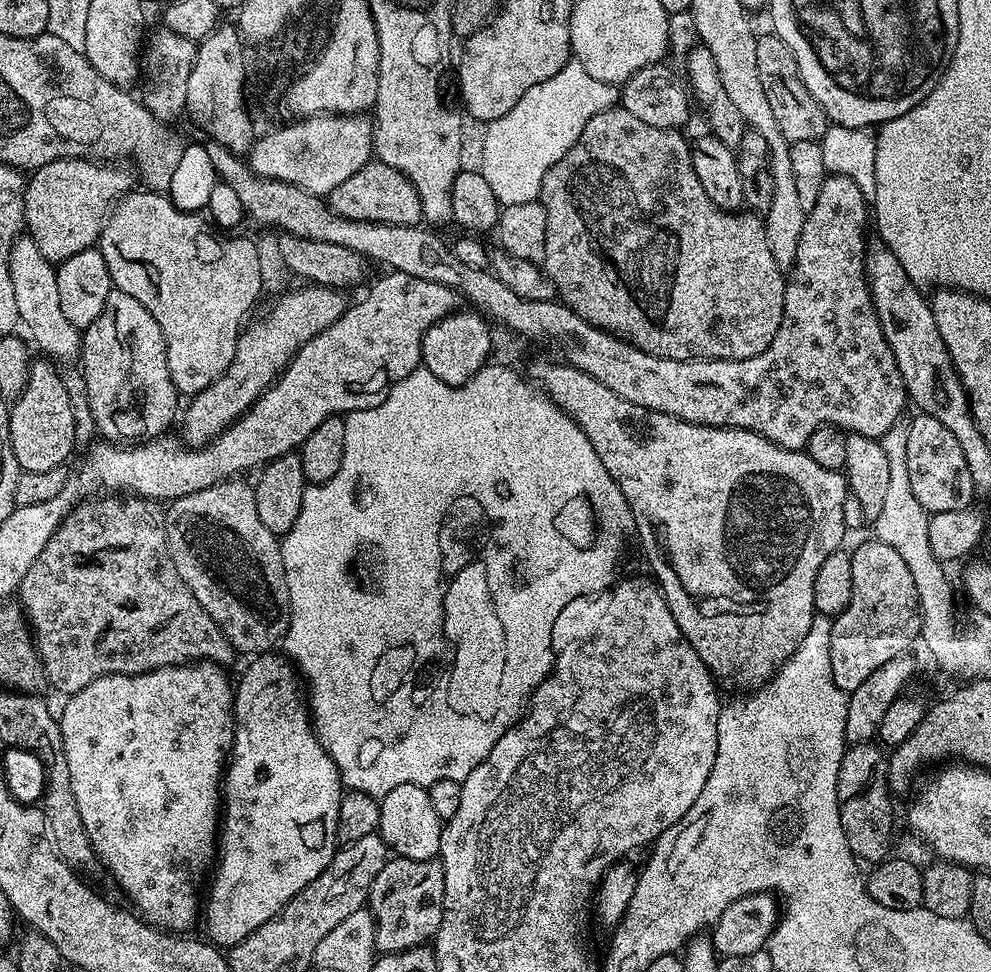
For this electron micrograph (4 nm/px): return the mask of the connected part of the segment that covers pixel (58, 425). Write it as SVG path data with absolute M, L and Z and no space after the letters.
M48 358L33 359L28 366L28 381L22 394L11 401L8 417L10 418L10 446L14 450L14 458L18 458L21 469L51 470L54 466L64 464L72 448L77 447L74 438L74 413L70 411L70 396L66 394L66 386L61 371L52 366L53 361Z

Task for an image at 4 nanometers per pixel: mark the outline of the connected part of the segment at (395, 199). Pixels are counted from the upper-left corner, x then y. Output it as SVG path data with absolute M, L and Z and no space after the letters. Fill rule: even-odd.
M369 162L358 174L350 174L342 186L326 197L326 203L342 219L407 225L419 225L422 220L420 199L414 186L401 172L379 162Z

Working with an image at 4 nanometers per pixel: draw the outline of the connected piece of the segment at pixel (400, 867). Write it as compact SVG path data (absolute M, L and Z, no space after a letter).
M393 855L386 862L386 866L378 870L378 878L374 878L372 888L368 891L367 907L376 922L377 953L401 952L427 945L442 926L444 913L444 871L439 859L414 861L412 858Z

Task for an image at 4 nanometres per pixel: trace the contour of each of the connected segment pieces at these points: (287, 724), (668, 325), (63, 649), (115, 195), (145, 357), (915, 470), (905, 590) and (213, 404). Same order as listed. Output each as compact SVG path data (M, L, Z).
M275 651L265 652L249 660L252 661L245 666L240 681L237 679L234 684L236 733L232 739L232 750L222 777L222 823L218 836L218 859L214 864L216 873L212 876L212 889L209 892L207 889L206 899L202 904L203 919L208 919L207 939L217 946L231 946L242 942L242 938L246 938L246 934L250 934L254 930L258 930L258 926L270 922L270 918L279 914L307 884L314 882L314 878L318 878L318 874L322 874L322 870L326 870L326 866L330 866L330 862L338 851L336 831L338 830L338 806L342 795L340 771L334 758L330 758L330 754L324 749L320 739L316 737L316 729L312 727L309 701L306 699L305 693L304 696L300 693L301 681L298 679L297 669L283 655L277 654Z
M605 106L598 114L594 114L594 118L590 118L590 122L586 122L586 130L582 130L578 142L574 142L574 146L570 146L570 150L566 150L566 154L562 158L558 158L558 162L554 162L554 166L550 166L550 170L546 170L546 174L542 178L539 202L546 210L546 254L542 261L542 272L547 279L552 281L556 288L557 297L569 310L576 312L581 318L593 324L596 328L603 328L605 332L615 334L617 337L627 340L629 344L633 344L636 348L641 348L646 354L670 358L671 360L745 360L746 358L754 358L758 354L762 354L766 350L766 346L770 346L770 342L774 342L774 334L778 334L778 326L784 317L784 285L786 276L778 266L778 262L774 262L774 254L770 250L770 242L766 238L764 221L759 215L753 214L748 210L723 212L721 208L714 206L714 202L710 202L702 182L698 182L698 174L694 174L692 169L692 149L689 141L684 141L684 134L683 131L675 128L649 126L647 122L634 118L634 114L630 114L630 110L619 106L613 106L613 108L612 106Z
M104 494L101 500L89 498L81 500L54 530L54 538L46 542L46 550L34 558L34 566L26 570L26 578L22 578L18 589L18 600L22 605L22 611L30 625L30 631L36 641L36 652L40 656L40 661L44 667L44 678L49 685L53 684L58 691L63 694L71 694L90 686L94 678L102 678L110 674L126 674L127 676L137 676L143 672L152 672L155 668L165 668L171 664L186 664L189 662L199 662L210 660L213 664L228 666L234 657L232 643L222 634L222 630L202 610L198 598L182 582L178 570L174 566L174 558L170 558L168 549L168 529L166 527L166 508L159 500L145 500L143 496L131 494Z
M55 160L35 169L27 177L24 228L51 264L59 266L66 258L93 247L99 241L100 232L116 201L133 191L133 173L129 172L116 162Z
M112 291L110 298L106 298L106 306L102 306L102 314L98 314L98 318L94 318L94 322L90 322L90 326L83 329L78 364L83 371L84 381L86 382L86 394L88 395L88 401L90 402L90 414L96 423L97 433L99 433L105 441L143 442L145 440L153 440L156 436L163 436L169 431L169 429L171 429L168 427L171 426L172 419L174 419L174 424L174 421L178 416L178 408L176 412L176 400L178 401L178 393L174 386L174 382L170 378L170 366L166 362L164 335L158 326L158 322L154 322L154 318L150 314L150 310L146 310L146 306L142 306L142 302L138 302L138 298L130 298L130 294L126 294L125 292Z
M916 414L910 420L906 434L906 470L910 470L910 487L914 490L914 498L922 502L929 514L973 507L974 489L966 458L962 455L962 446L958 446L954 434L950 434L950 430L946 430L938 418Z
M869 538L865 544L860 544L857 548L851 549L852 565L854 566L854 594L850 597L850 606L846 606L846 610L842 610L842 614L838 614L832 620L832 641L830 642L830 658L832 659L832 673L836 675L836 684L843 692L852 693L858 690L858 686L862 686L862 682L866 682L866 678L870 678L870 674L874 674L874 670L878 670L878 666L886 666L886 662L890 662L890 658L898 658L905 655L909 651L908 648L912 643L921 639L920 635L920 603L918 602L918 590L914 587L914 577L910 575L910 569L906 567L906 562L898 554L898 550L894 550L891 546L886 546L886 542Z
M300 286L292 288L277 298L260 317L249 319L246 327L241 331L234 358L230 366L206 390L187 401L188 409L183 409L182 419L179 421L179 435L189 448L200 448L209 444L222 430L239 420L249 408L255 404L265 390L276 383L277 376L288 367L296 351L310 338L322 334L334 322L338 322L348 307L345 293L338 288L323 286Z

